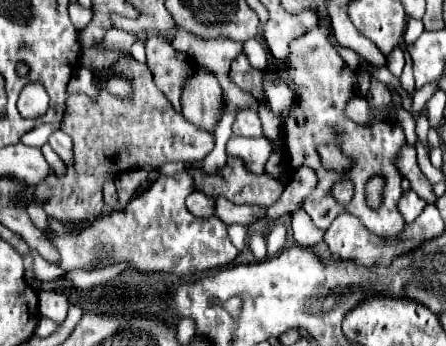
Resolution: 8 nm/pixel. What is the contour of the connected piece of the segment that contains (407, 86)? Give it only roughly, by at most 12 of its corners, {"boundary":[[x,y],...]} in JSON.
{"boundary":[[407,51],[401,85],[412,98],[415,91],[413,62]]}

